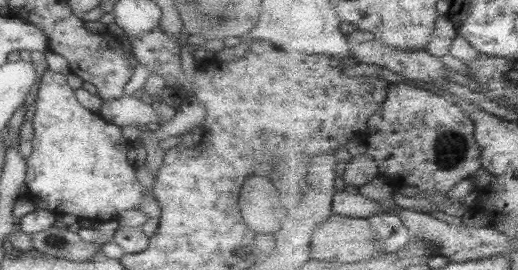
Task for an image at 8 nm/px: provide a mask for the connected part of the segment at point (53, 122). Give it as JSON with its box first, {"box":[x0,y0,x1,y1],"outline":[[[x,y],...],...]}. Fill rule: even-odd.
{"box":[24,70,149,221],"outline":[[[46,70],[41,75],[39,88],[37,91],[37,98],[35,100],[34,114],[31,118],[33,124],[33,140],[32,151],[25,161],[25,177],[24,184],[26,185],[25,194],[28,201],[33,204],[35,209],[49,211],[50,213],[71,214],[76,216],[77,219],[86,219],[88,221],[103,221],[117,220],[121,212],[127,210],[137,210],[139,205],[143,204],[145,199],[145,193],[149,193],[139,181],[135,178],[135,166],[131,166],[129,160],[127,160],[127,139],[124,139],[121,135],[121,129],[113,123],[107,123],[96,112],[92,112],[82,107],[75,99],[73,89],[70,89],[66,83],[66,76],[59,73],[53,73],[53,71]]]}

